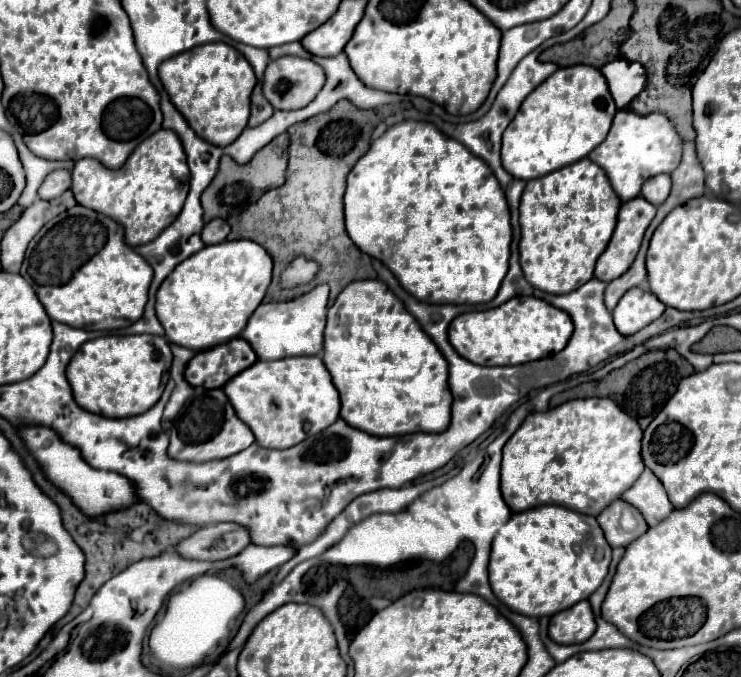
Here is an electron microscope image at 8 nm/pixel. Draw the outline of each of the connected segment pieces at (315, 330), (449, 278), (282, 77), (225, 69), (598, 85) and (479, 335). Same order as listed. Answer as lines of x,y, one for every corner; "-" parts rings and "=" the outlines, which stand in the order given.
318,284
314,290
294,300
288,300
288,302
260,304
254,316
248,320
242,336
252,344
260,360
280,360
288,356
322,354
326,304
328,304
328,286
326,284
=
404,120
388,128
378,140
370,144
370,150
356,162
356,166
348,174
348,186
344,194
344,212
346,212
346,232
352,238
352,242
358,244
358,248
366,254
372,254
374,258
382,260
394,276
400,280
402,288
408,288
412,296
420,300
428,300
428,304
478,304
488,302
496,296
506,272
508,272
508,260
510,260
510,242
512,242
512,226
510,226
510,208
508,200
504,196
504,190
500,188
496,176
492,176
492,170
484,160
478,156
472,156
464,144
458,140
452,140
450,136
444,136
434,124
430,122
418,122
418,120
=
282,56
268,64
262,80
262,92
276,110
298,110
310,104
324,84
326,84
326,74
322,66
318,66
314,60
300,56
=
226,42
196,46
164,60
158,72
172,104
188,118
188,124
200,138
214,142
216,146
226,146
246,128
256,74
250,62
234,46
=
576,64
558,68
540,88
532,90
502,138
502,164
520,180
540,178
586,158
608,134
616,104
600,68
=
516,296
498,308
456,316
448,328
448,338
454,350
474,364
514,366
560,352
572,332
574,324
568,312
534,296

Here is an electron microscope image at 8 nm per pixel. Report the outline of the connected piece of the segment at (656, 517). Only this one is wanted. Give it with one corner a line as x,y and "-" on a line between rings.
648,468
640,474
634,486
622,494
622,498
642,512
648,526
656,526
674,510
672,502
666,496
664,484

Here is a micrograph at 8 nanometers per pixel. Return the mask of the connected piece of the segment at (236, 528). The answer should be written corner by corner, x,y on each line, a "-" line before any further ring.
222,522
200,528
190,538
182,540
176,550
186,558
224,560
242,552
250,542
248,528
234,522

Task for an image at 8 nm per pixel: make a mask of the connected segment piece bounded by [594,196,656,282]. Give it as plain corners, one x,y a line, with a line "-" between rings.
642,196
628,200
620,206
614,236
604,254
596,262
594,278
612,282
630,268
654,214
656,206
648,204
648,200
644,200

